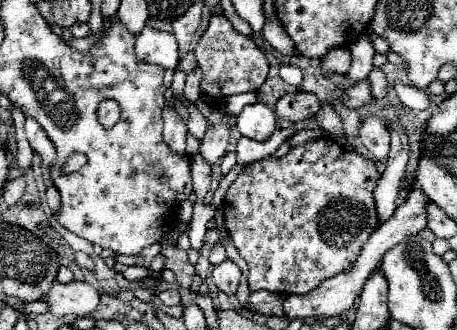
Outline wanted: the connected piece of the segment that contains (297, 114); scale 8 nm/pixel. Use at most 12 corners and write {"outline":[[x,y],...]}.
{"outline":[[307,91],[283,95],[273,111],[291,123],[309,119],[321,107]]}

